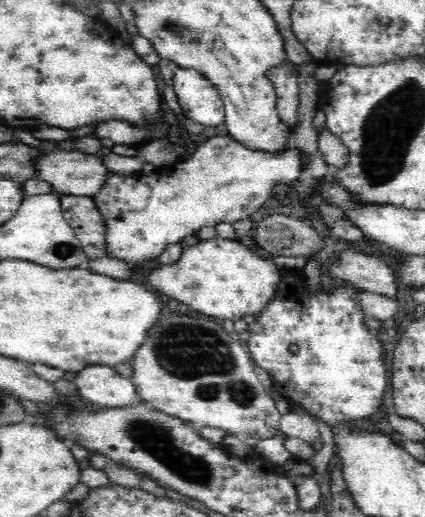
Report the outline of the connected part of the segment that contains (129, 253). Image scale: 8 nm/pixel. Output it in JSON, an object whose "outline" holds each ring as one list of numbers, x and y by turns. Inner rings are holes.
{"outline":[[229,135,213,136,206,143,197,143,194,155,184,163,172,163,172,167,162,167,162,175,146,175,140,173,136,177,122,176,107,171,100,189,93,194,92,201,96,211,103,219,103,247,105,256,110,259,123,261,125,265,142,267,150,259,160,257,172,244,178,243,182,237,194,235,201,227,214,223,234,223,240,219,251,218,254,211,268,201,273,185,278,182,291,184,300,177,303,171,303,153,298,148,282,149,282,154,264,154,253,152,244,144,232,139]]}

